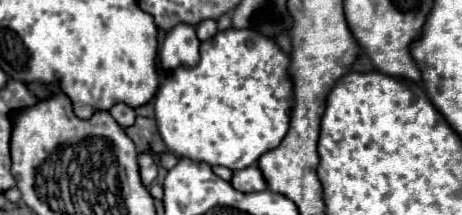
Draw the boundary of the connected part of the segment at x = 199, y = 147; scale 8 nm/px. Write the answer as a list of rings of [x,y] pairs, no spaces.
[[[228,28],[224,32],[218,32],[214,38],[202,42],[200,46],[200,62],[194,66],[194,68],[186,68],[186,66],[180,66],[172,72],[166,74],[166,82],[162,82],[158,94],[156,94],[156,122],[158,122],[158,132],[164,140],[164,144],[168,146],[168,150],[172,154],[180,154],[184,158],[190,158],[190,160],[196,160],[196,162],[206,162],[210,166],[226,166],[230,170],[242,170],[242,168],[248,168],[252,164],[256,164],[256,160],[268,152],[268,150],[274,150],[282,138],[286,136],[288,128],[290,128],[290,112],[292,112],[292,106],[294,106],[294,90],[292,90],[292,80],[290,80],[290,74],[288,74],[288,68],[290,68],[290,58],[288,54],[284,54],[278,44],[274,40],[270,40],[268,36],[258,36],[258,32],[250,32],[250,28]]]

